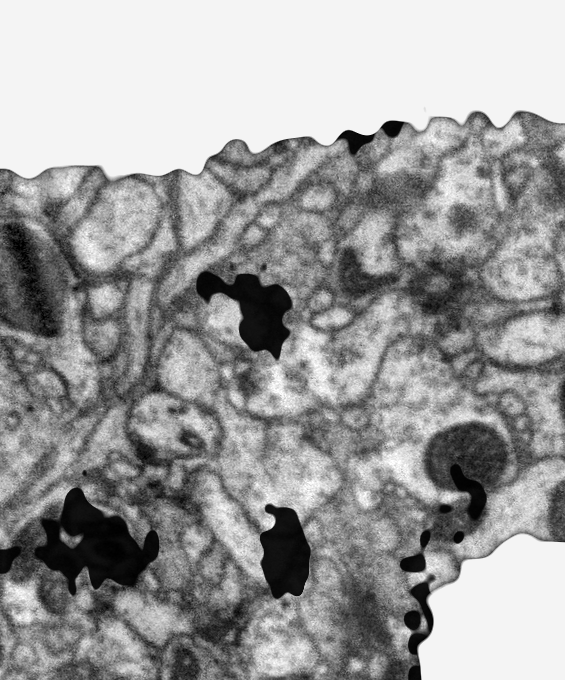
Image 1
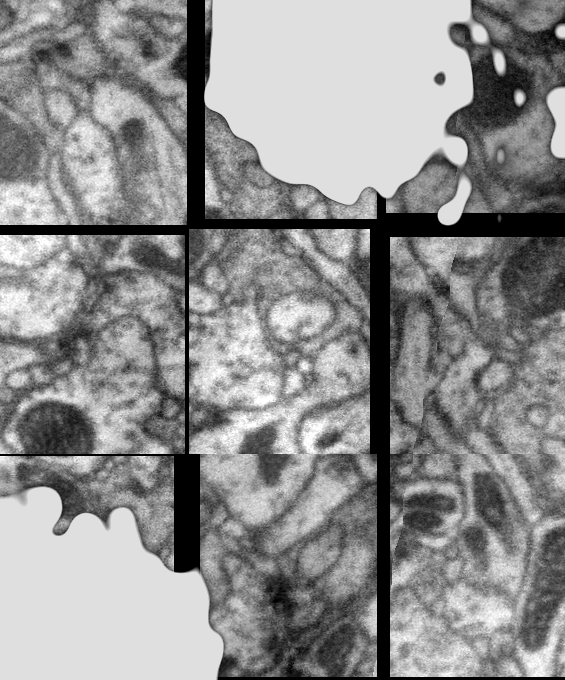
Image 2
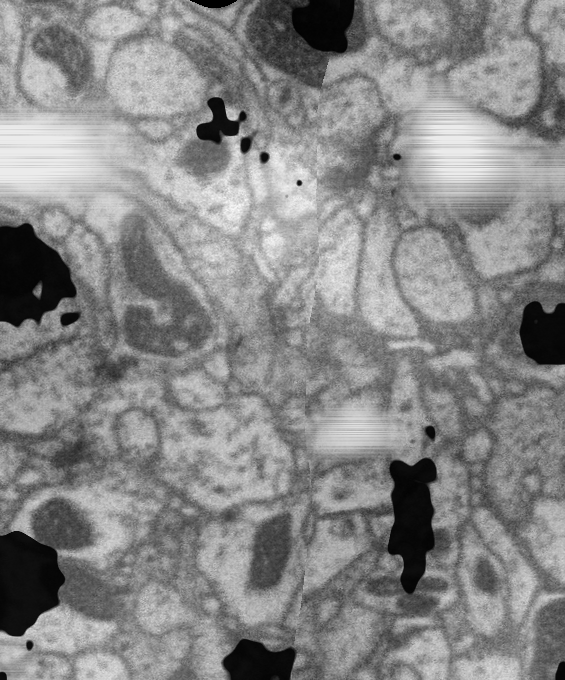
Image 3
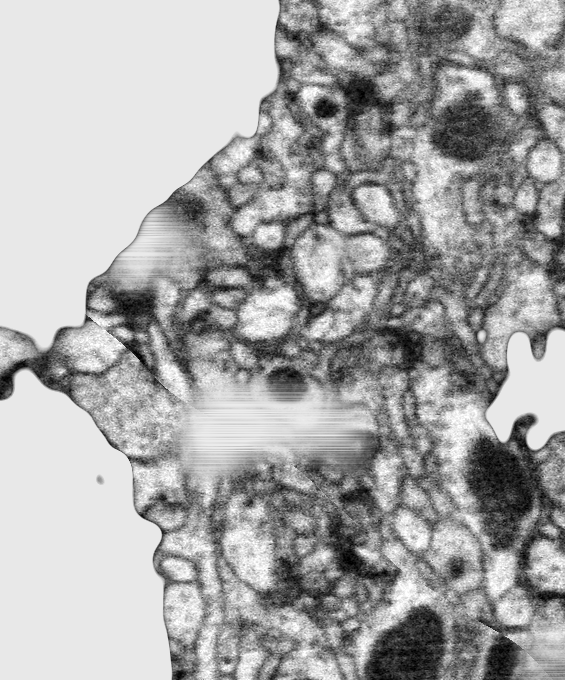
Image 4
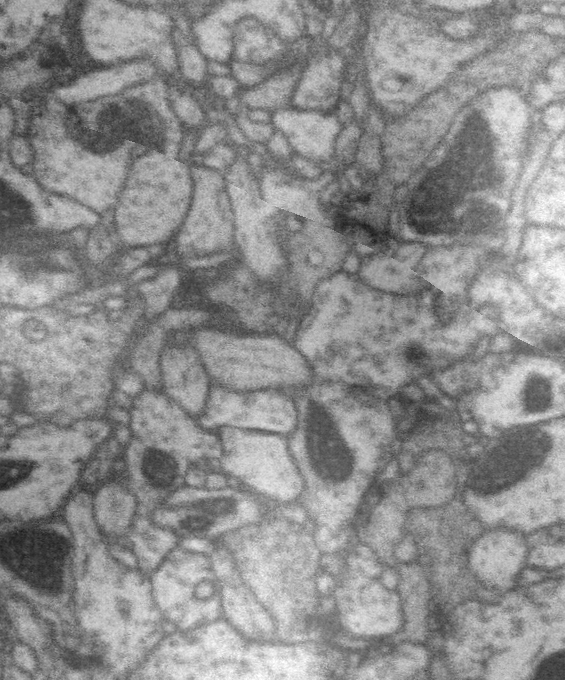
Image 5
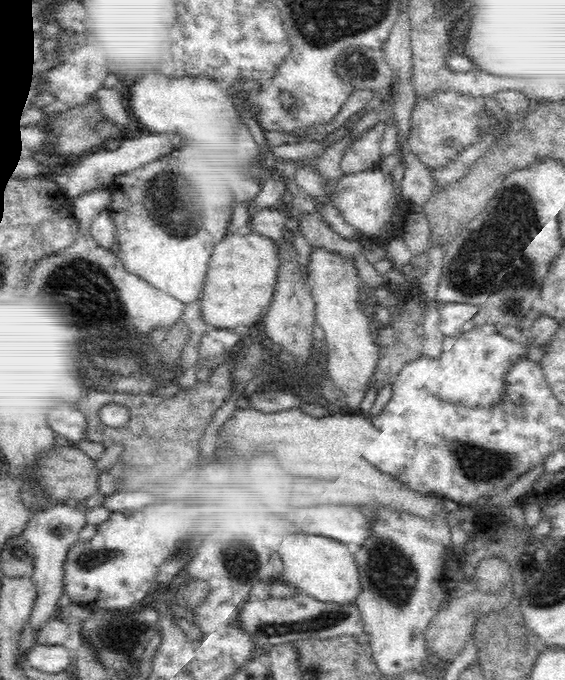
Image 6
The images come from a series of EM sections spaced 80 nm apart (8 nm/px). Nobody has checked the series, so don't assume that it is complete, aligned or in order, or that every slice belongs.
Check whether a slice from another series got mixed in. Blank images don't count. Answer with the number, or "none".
4

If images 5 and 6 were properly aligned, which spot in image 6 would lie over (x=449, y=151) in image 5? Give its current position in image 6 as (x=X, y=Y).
(x=492, y=215)

